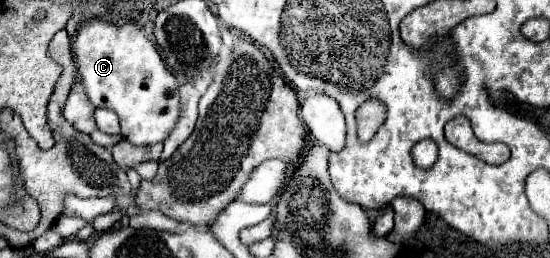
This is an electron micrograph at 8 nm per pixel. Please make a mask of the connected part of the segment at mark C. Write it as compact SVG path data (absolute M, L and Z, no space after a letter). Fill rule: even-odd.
M102 18L84 20L78 26L76 42L72 38L72 52L76 56L78 80L88 100L96 108L110 108L118 114L124 140L136 146L148 146L164 142L170 136L180 114L180 84L166 68L156 44L138 24L114 24Z

